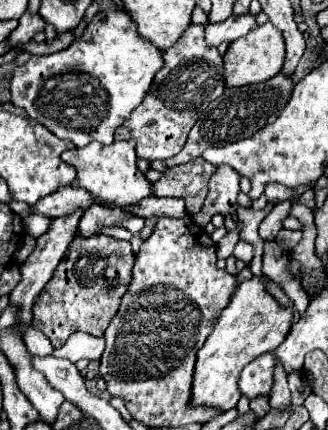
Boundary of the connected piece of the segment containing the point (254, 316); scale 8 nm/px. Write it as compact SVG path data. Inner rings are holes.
M252 277L250 281L244 281L238 287L238 291L230 299L230 305L218 317L214 331L208 335L206 343L198 351L196 371L194 371L192 391L190 391L192 407L204 405L204 407L218 409L222 413L234 409L240 399L236 381L244 365L276 349L276 345L280 345L288 335L288 329L292 325L292 309L280 309L278 301L264 291L266 281L268 281L266 277L262 279Z

